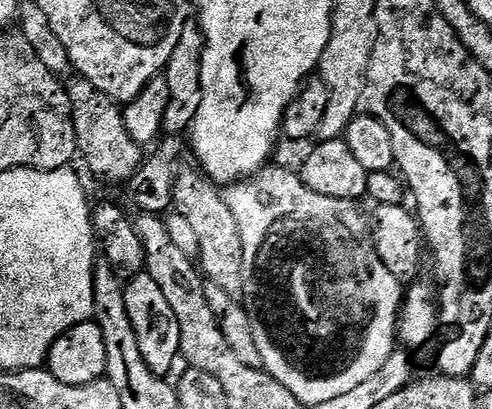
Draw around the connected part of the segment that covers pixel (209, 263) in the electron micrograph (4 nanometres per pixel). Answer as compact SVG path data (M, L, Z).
M184 166L177 171L172 199L175 211L190 218L194 231L198 234L200 256L202 261L204 260L203 275L211 283L223 288L239 289L244 274L244 255L242 254L242 238L238 234L238 222L234 222L234 214L230 210L227 199L222 195L221 189L213 184L203 171L192 168Z

